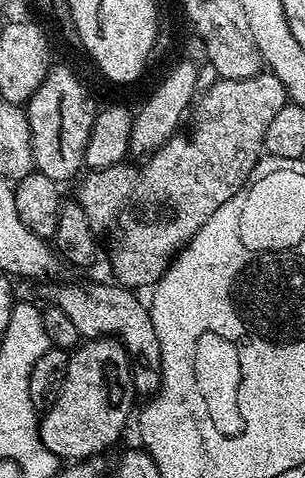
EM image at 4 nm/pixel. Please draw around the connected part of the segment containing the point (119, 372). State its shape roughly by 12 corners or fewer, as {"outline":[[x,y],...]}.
{"outline":[[116,337],[70,354],[39,419],[61,461],[89,461],[121,435],[135,367]]}

